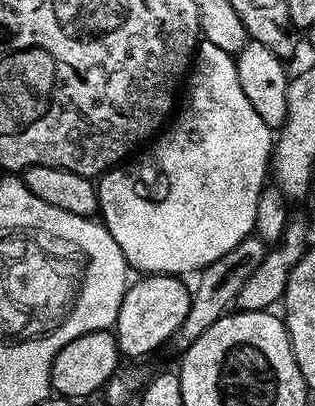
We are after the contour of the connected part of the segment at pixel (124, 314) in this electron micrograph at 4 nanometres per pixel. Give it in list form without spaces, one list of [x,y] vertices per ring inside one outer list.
[[[144,274],[136,279],[133,279],[128,285],[114,325],[116,345],[118,345],[125,357],[144,356],[147,352],[154,351],[159,344],[164,344],[167,340],[169,343],[175,337],[176,331],[182,326],[182,322],[192,305],[192,294],[189,285],[184,285],[185,281],[181,277],[165,276],[163,274]]]

